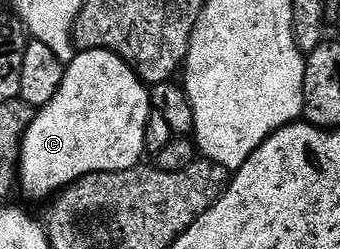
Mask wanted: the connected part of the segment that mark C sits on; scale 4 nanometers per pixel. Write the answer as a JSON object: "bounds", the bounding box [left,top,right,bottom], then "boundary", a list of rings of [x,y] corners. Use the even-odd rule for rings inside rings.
{"bounds":[17,50,152,199],"boundary":[[[83,50],[75,53],[74,59],[66,66],[66,71],[56,96],[52,96],[52,100],[48,100],[48,104],[35,113],[34,118],[30,121],[29,128],[26,129],[26,134],[22,138],[22,149],[18,159],[17,172],[17,177],[20,179],[20,190],[22,186],[23,192],[30,198],[47,197],[46,199],[49,199],[57,194],[59,190],[66,189],[76,180],[80,180],[89,174],[107,174],[117,170],[131,170],[133,166],[137,166],[143,161],[142,153],[146,150],[146,125],[150,122],[150,116],[152,118],[150,91],[146,83],[134,73],[134,69],[123,58],[107,50]]]}

